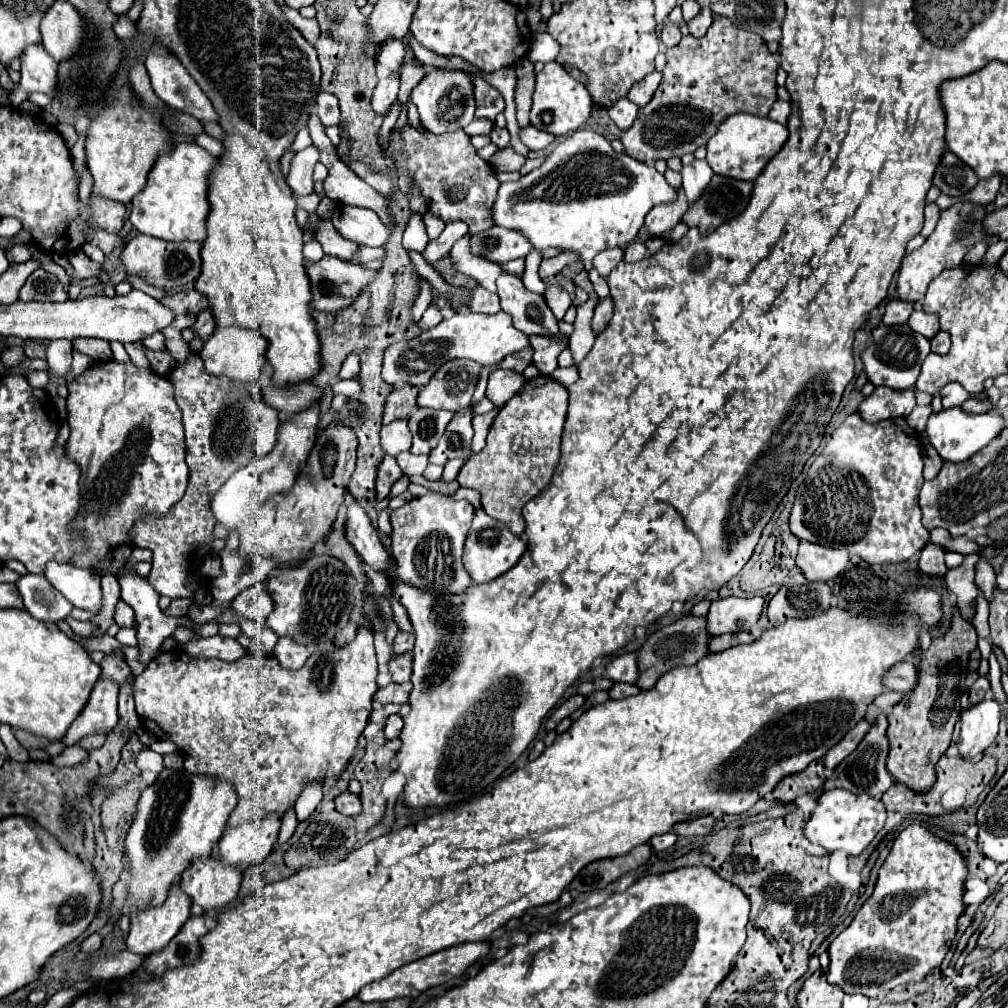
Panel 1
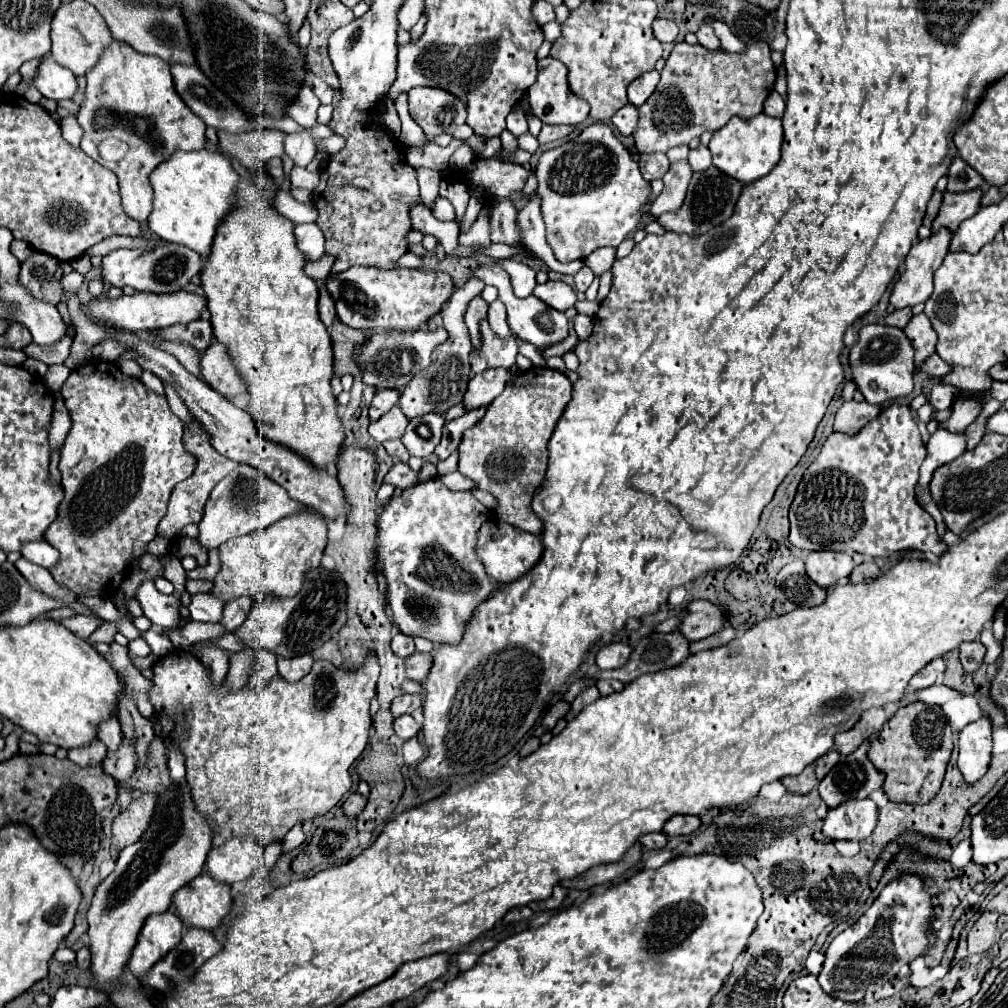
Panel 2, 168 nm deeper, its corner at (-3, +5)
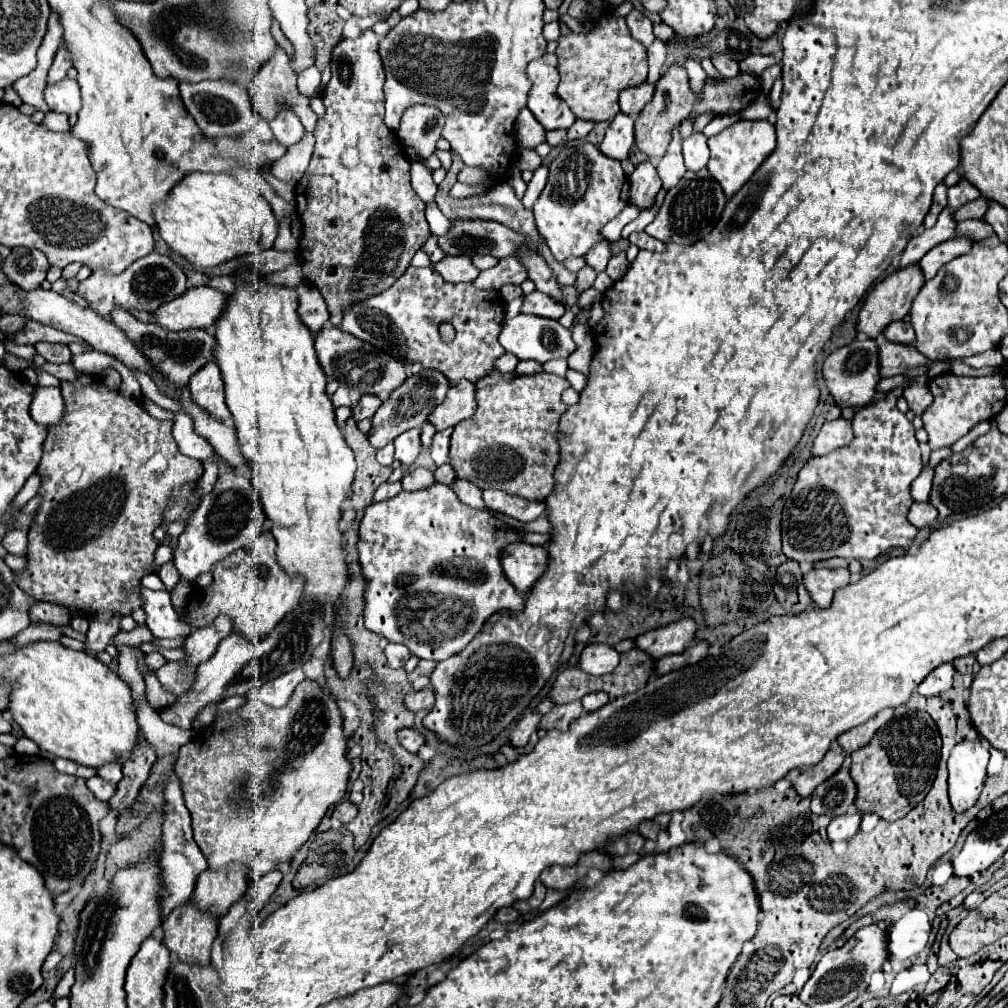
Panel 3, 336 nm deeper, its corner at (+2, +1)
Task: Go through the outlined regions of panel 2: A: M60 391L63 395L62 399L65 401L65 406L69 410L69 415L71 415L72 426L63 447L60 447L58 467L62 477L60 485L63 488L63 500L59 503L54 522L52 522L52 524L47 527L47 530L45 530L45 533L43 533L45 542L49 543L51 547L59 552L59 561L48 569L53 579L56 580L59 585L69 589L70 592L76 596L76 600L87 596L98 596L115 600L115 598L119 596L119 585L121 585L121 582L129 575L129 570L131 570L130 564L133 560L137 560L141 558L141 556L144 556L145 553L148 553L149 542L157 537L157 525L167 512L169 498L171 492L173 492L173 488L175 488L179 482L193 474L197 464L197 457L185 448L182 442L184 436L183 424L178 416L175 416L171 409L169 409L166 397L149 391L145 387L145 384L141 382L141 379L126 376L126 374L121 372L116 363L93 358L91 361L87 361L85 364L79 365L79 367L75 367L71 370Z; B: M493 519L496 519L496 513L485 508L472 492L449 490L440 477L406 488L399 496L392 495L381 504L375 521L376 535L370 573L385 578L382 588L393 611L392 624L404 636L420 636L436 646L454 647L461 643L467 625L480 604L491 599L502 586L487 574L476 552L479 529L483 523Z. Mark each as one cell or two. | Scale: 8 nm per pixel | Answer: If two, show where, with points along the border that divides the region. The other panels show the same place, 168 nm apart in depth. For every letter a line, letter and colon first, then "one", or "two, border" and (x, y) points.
A: one
B: one

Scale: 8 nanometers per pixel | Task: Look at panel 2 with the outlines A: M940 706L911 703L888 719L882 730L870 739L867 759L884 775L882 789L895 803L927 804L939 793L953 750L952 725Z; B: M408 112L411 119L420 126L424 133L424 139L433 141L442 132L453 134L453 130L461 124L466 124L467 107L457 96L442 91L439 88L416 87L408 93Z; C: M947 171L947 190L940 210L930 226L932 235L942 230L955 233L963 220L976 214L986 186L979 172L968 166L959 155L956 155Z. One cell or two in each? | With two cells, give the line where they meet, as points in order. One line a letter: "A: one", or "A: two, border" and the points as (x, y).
A: one
B: one
C: two, border (983, 188), (964, 191), (946, 192)

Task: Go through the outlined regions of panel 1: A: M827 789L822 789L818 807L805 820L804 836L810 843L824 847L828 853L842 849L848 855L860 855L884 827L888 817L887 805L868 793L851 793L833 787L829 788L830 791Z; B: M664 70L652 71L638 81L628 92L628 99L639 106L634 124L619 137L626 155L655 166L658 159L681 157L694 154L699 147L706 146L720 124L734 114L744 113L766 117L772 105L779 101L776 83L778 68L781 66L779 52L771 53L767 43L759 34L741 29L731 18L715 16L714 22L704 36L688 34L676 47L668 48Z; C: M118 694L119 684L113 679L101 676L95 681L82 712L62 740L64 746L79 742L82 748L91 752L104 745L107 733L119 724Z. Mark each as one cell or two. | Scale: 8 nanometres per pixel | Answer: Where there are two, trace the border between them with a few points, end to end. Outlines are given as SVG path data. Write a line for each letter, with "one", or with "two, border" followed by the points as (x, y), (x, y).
A: one
B: two, border (661, 72), (661, 80), (651, 98), (647, 103), (639, 107)
C: two, border (106, 734), (99, 732), (86, 734), (79, 742)

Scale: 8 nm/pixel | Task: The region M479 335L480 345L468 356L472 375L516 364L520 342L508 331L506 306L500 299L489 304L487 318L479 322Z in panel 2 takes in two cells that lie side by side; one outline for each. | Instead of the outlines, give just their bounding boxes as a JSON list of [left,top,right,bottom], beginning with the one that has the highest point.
[[486,299,512,337],[468,321,519,375]]

